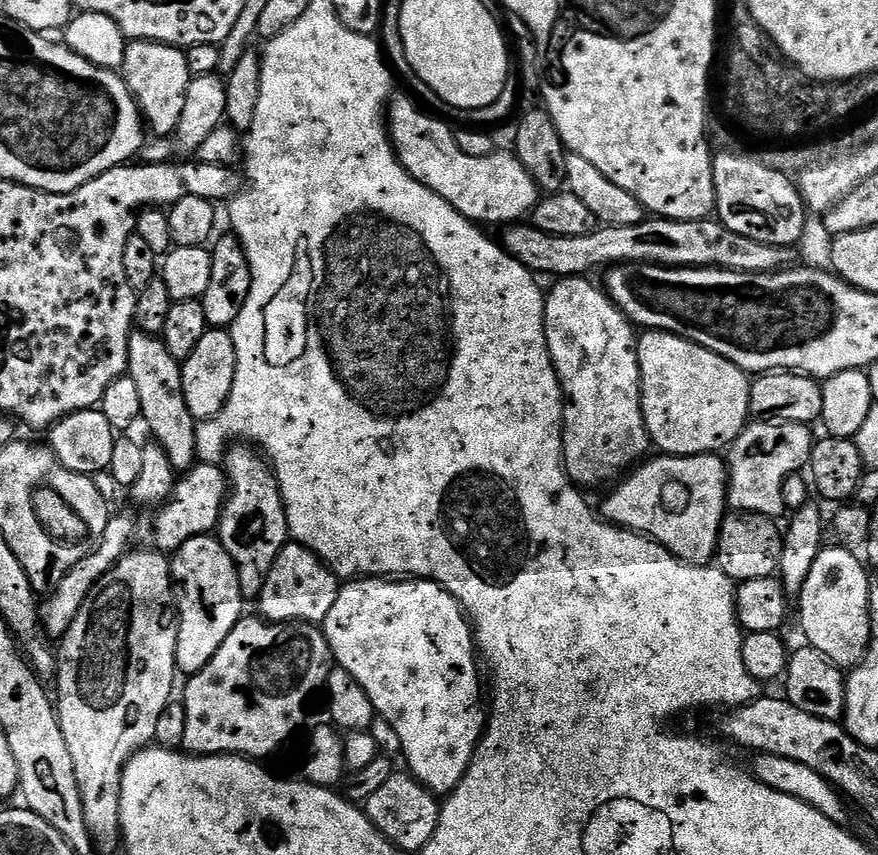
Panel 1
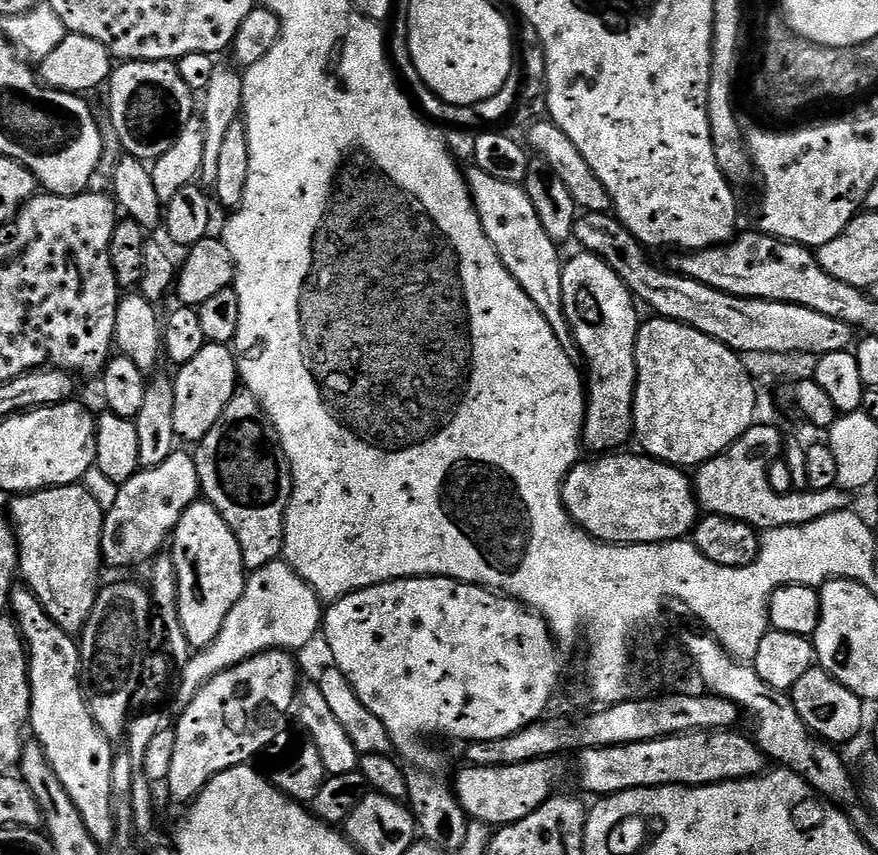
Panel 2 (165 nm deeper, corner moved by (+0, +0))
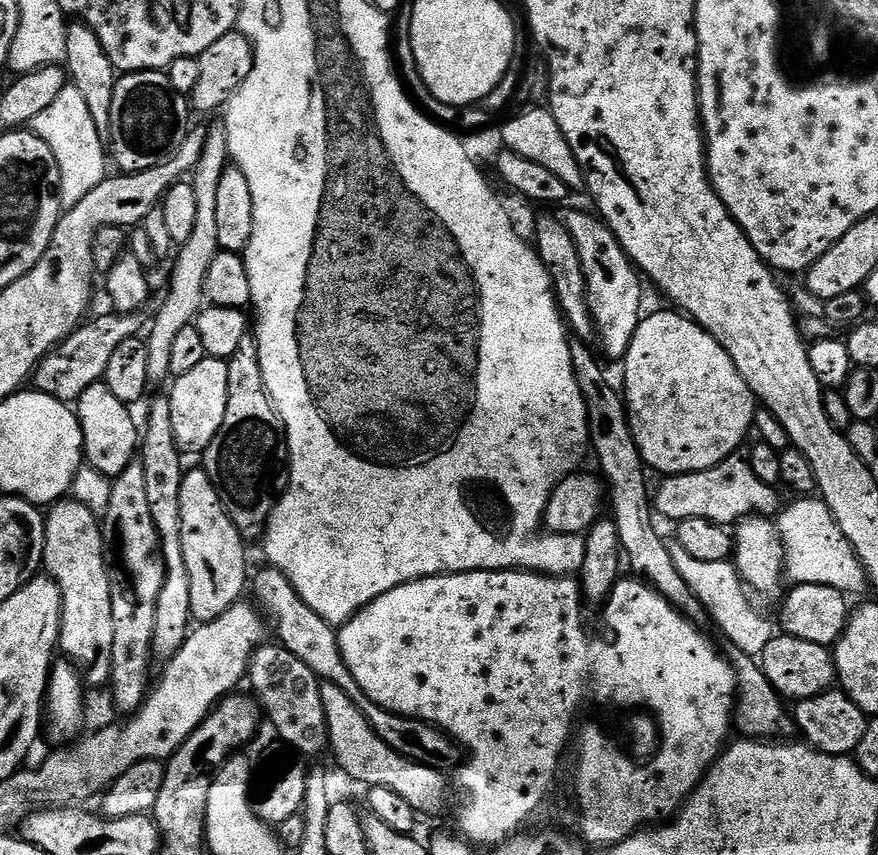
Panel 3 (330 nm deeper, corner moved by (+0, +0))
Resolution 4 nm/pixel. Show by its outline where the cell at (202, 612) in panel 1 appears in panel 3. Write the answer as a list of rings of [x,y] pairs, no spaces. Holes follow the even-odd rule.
[[[203,467],[185,471],[180,495],[180,533],[182,558],[186,558],[186,574],[190,574],[190,606],[192,619],[207,622],[226,614],[246,592],[250,580],[248,564],[244,561],[246,541],[226,514]]]

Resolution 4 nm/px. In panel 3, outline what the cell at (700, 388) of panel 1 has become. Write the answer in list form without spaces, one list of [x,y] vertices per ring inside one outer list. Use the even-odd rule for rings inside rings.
[[[676,310],[645,315],[636,328],[628,352],[624,355],[622,395],[628,409],[628,421],[645,465],[653,473],[681,476],[683,472],[701,472],[733,455],[753,427],[758,401],[750,386],[738,374],[730,354],[695,320]]]

